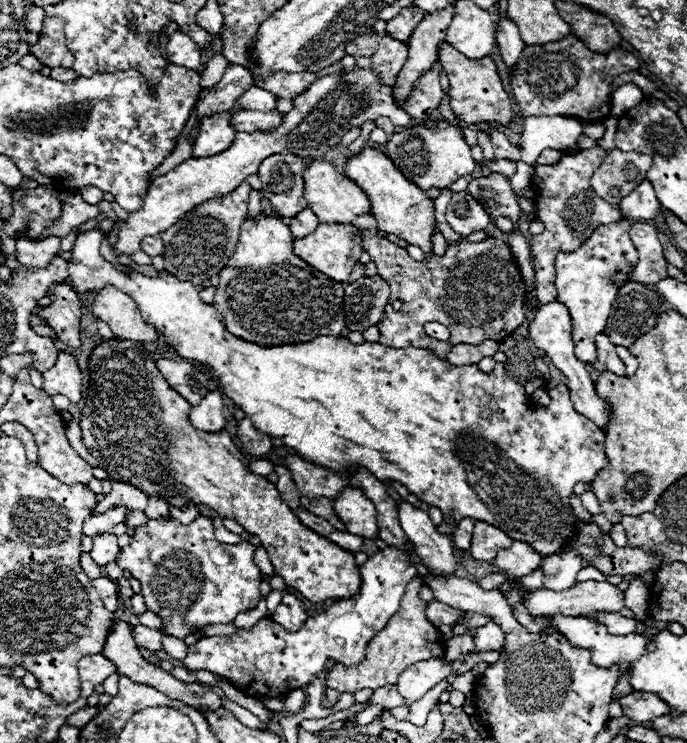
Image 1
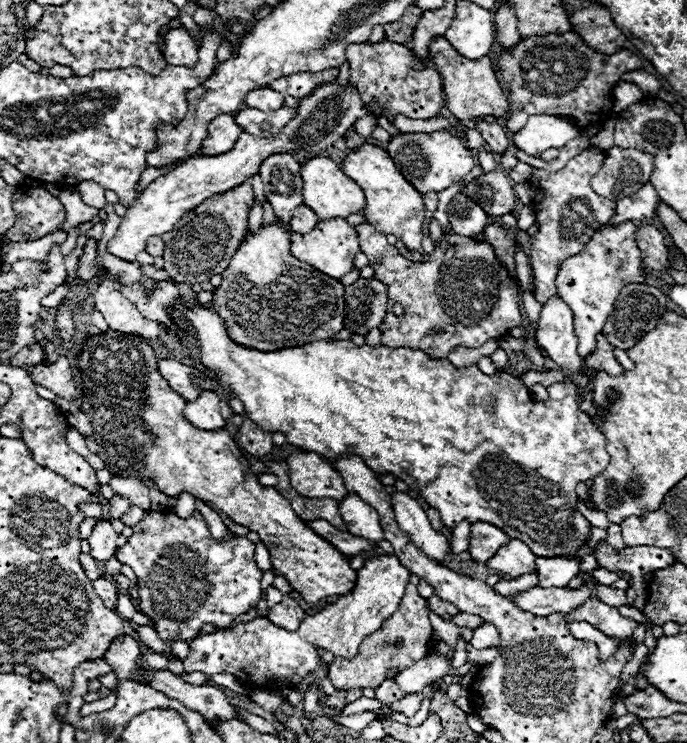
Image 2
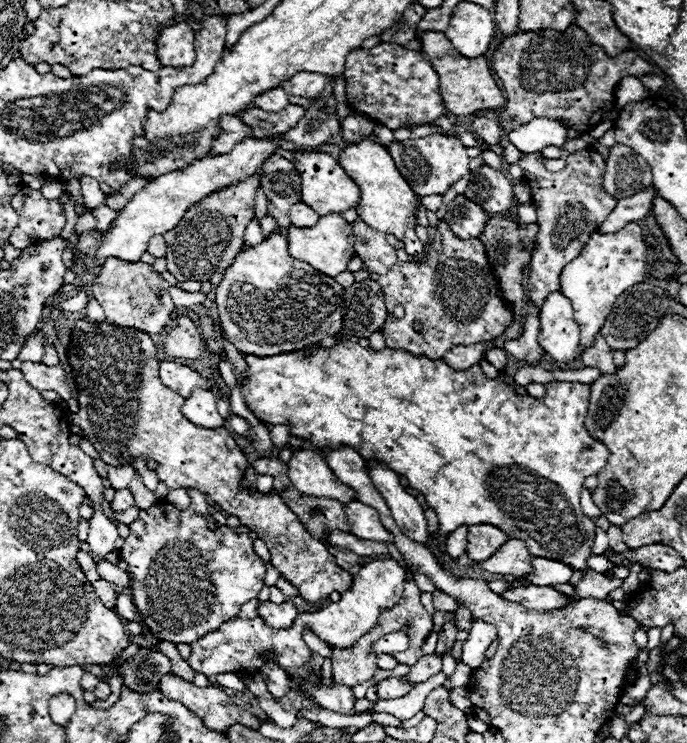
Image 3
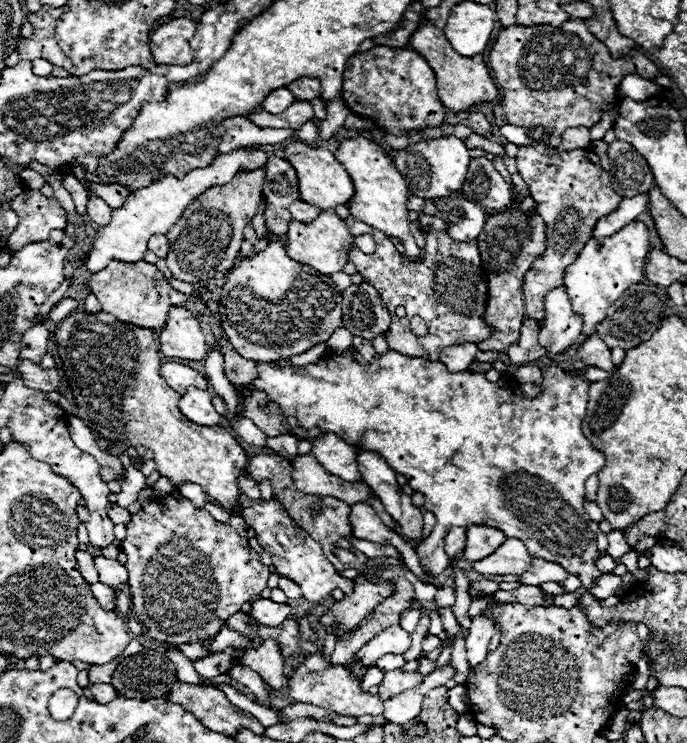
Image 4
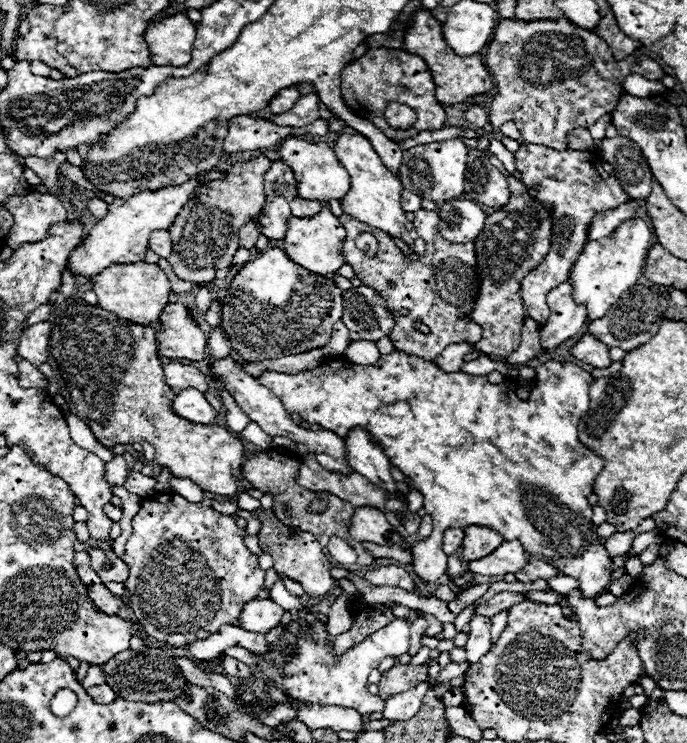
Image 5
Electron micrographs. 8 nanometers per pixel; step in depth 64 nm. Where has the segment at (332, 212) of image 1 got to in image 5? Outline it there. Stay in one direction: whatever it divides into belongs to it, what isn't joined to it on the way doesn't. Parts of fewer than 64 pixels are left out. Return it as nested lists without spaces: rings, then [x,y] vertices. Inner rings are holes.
[[[286,138],[282,146],[278,148],[280,160],[284,160],[296,176],[298,182],[298,196],[308,200],[318,200],[322,206],[328,206],[332,200],[342,200],[350,190],[350,176],[342,168],[342,164],[336,160],[336,154],[332,148],[328,148],[326,142],[310,144],[300,138]]]

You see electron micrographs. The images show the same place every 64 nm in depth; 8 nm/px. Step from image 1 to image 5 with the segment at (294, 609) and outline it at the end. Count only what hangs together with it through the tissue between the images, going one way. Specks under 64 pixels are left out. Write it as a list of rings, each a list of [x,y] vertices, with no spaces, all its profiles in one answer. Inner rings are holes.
[[[270,598],[248,602],[240,614],[240,628],[248,630],[248,632],[266,634],[268,630],[272,630],[274,626],[280,624],[284,612],[286,610],[280,608],[278,604],[274,604]]]

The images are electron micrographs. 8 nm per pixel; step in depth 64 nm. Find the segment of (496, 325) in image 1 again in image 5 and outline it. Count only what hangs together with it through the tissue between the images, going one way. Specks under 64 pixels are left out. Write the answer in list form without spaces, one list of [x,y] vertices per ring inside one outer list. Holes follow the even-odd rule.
[[[418,210],[414,216],[414,228],[420,238],[426,242],[428,254],[422,254],[416,262],[406,262],[404,254],[394,246],[394,240],[384,234],[382,230],[370,230],[370,226],[362,226],[360,220],[342,214],[340,222],[346,228],[346,242],[344,254],[346,264],[350,264],[362,284],[378,290],[378,294],[388,304],[388,310],[394,316],[394,330],[390,330],[388,338],[398,352],[418,356],[424,360],[434,360],[440,352],[450,344],[470,342],[476,344],[482,338],[482,328],[468,318],[468,314],[476,306],[478,296],[478,278],[476,278],[476,250],[474,242],[468,244],[452,244],[438,234],[440,218],[434,210]],[[370,232],[378,240],[378,254],[364,256],[356,246],[354,240],[362,234]],[[406,308],[408,314],[400,316],[398,310]],[[422,318],[422,322],[430,328],[430,334],[422,334],[414,330],[414,320]]]

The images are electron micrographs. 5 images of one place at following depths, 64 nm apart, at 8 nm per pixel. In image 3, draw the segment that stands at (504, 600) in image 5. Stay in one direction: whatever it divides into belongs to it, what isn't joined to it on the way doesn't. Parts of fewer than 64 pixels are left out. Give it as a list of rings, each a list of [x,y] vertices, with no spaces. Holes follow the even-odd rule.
[[[526,586],[526,588],[514,588],[508,590],[506,594],[502,594],[502,598],[522,604],[526,610],[538,610],[538,612],[548,612],[548,610],[558,610],[564,606],[570,606],[570,596],[554,590],[554,588],[546,588],[546,586]]]

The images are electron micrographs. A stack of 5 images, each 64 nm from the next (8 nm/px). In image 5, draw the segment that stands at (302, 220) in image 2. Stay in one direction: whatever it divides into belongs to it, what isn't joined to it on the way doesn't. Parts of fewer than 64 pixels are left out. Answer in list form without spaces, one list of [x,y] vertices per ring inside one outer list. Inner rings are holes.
[[[296,198],[294,202],[290,202],[290,210],[292,210],[292,216],[296,218],[310,218],[314,214],[318,214],[322,208],[320,202],[314,202],[314,200],[302,200],[302,198]]]

